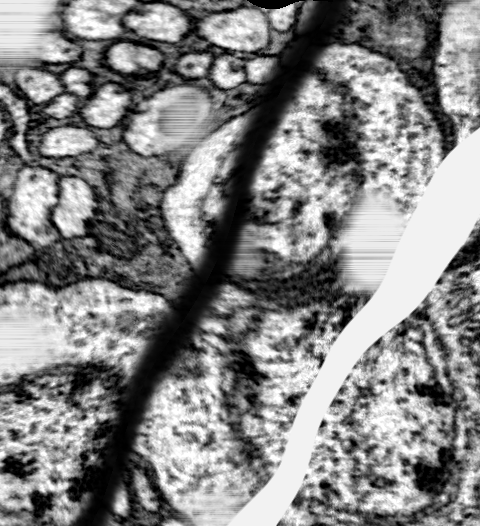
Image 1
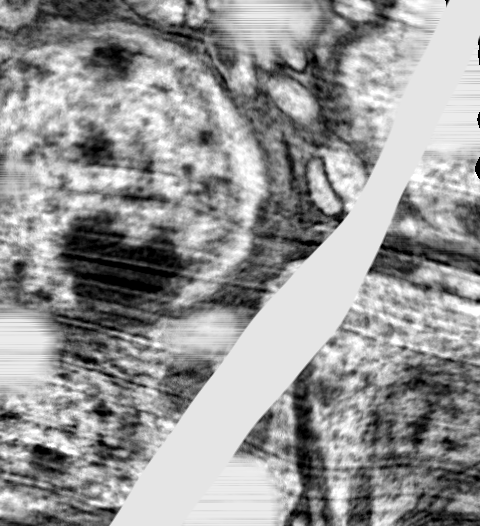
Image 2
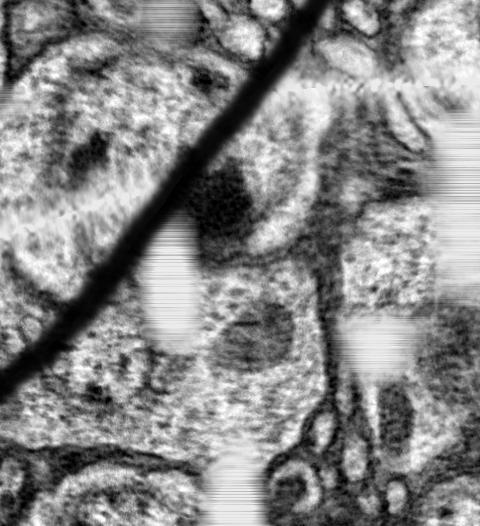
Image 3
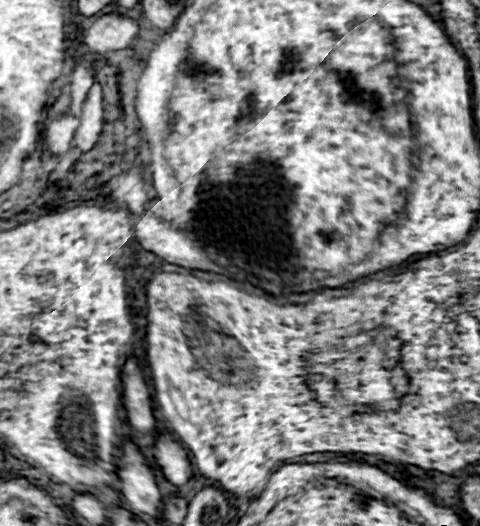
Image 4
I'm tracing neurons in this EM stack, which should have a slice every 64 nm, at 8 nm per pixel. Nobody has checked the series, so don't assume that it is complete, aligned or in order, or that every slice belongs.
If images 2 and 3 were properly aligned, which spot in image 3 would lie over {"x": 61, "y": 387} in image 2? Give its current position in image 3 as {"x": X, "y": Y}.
{"x": 112, "y": 318}

